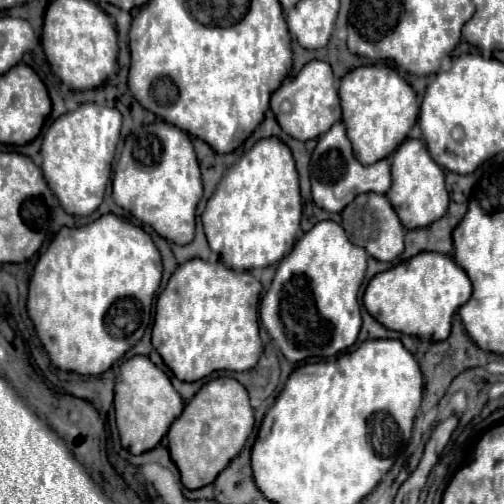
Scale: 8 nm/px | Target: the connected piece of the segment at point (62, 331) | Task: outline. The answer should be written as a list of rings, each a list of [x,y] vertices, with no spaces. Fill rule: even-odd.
[[[105,214],[81,228],[61,228],[35,264],[27,298],[29,318],[51,362],[61,370],[87,376],[107,372],[113,362],[141,340],[149,322],[153,296],[161,284],[161,272],[161,256],[151,236],[115,214]]]

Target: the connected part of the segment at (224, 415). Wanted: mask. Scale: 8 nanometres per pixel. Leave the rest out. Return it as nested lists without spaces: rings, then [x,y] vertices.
[[[215,378],[207,382],[183,414],[171,424],[167,440],[173,462],[181,472],[181,482],[195,490],[211,484],[217,474],[241,452],[249,434],[253,432],[253,408],[247,390],[235,378]]]

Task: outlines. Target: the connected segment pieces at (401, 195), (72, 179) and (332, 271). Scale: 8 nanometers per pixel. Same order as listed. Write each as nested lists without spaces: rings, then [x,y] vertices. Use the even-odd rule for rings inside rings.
[[[407,138],[391,156],[392,184],[385,194],[395,208],[399,220],[407,230],[423,228],[439,220],[449,206],[449,192],[445,188],[445,172],[435,160],[431,160],[425,144],[421,140]]]
[[[81,104],[77,110],[59,116],[43,136],[43,176],[59,198],[65,212],[73,216],[93,214],[105,194],[105,186],[111,178],[111,164],[119,142],[121,114],[117,108],[99,104]]]
[[[331,220],[317,222],[309,232],[303,234],[303,238],[291,250],[291,254],[283,258],[283,262],[277,266],[277,274],[271,282],[271,288],[261,300],[259,316],[269,336],[277,342],[279,350],[289,362],[301,362],[305,358],[325,360],[355,344],[361,328],[361,310],[357,302],[357,292],[365,278],[367,258],[369,258],[367,250],[351,244],[345,230]]]

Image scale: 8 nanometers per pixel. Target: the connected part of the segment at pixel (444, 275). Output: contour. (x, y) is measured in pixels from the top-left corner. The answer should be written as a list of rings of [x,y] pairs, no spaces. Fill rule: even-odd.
[[[419,252],[373,276],[363,294],[363,304],[367,312],[389,330],[439,342],[449,336],[453,314],[469,300],[469,296],[471,282],[449,254]]]

